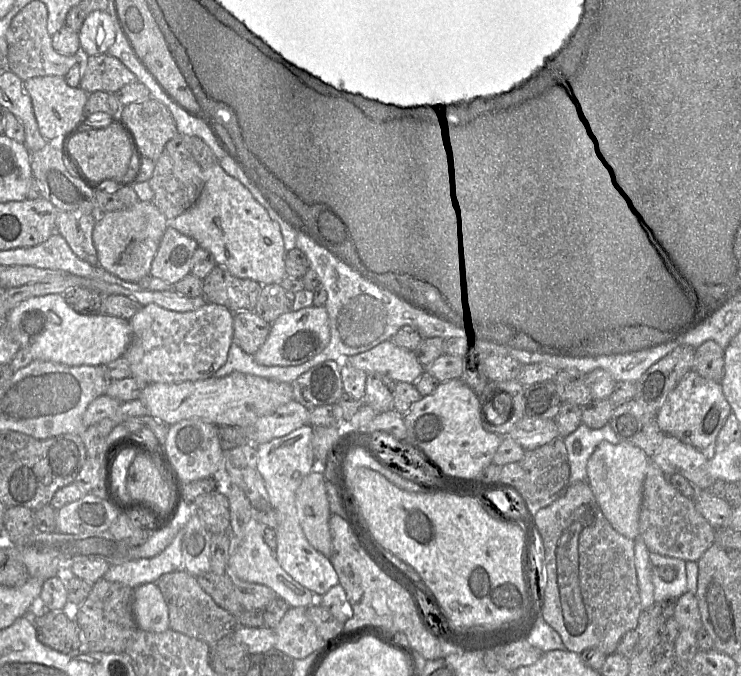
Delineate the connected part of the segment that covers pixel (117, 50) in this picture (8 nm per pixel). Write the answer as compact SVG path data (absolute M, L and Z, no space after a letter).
M116 11L114 17L115 18L113 19L110 16L114 26L115 40L106 54L119 59L136 76L137 81L148 88L152 98L164 105L169 105L169 100L171 99L160 88L152 75L136 56L130 42L122 30Z

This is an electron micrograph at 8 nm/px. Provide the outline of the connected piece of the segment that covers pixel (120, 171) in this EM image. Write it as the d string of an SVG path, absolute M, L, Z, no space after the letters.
M114 125L103 131L89 131L76 135L69 142L69 151L82 172L99 183L131 181L125 178L125 174L131 157L135 157L134 148L118 126Z

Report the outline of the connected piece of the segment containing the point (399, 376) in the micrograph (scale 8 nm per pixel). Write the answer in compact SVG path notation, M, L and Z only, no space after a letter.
M390 339L344 361L366 374L381 374L394 382L415 384L424 372L413 351L397 346Z

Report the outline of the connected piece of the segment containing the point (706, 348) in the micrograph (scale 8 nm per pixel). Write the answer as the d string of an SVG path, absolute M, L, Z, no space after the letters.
M708 340L695 348L693 369L703 378L721 383L724 375L724 349Z

